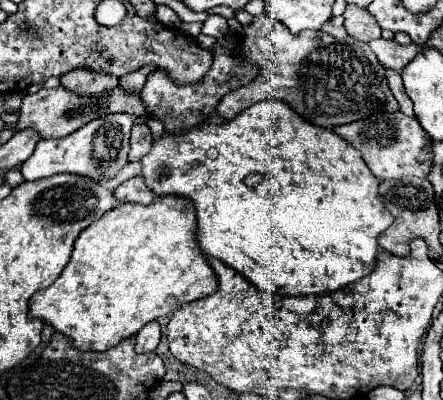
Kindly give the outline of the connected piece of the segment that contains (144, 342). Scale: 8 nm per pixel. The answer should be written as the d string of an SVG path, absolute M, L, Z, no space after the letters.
M152 321L144 325L136 335L136 353L150 353L160 343L160 323Z

